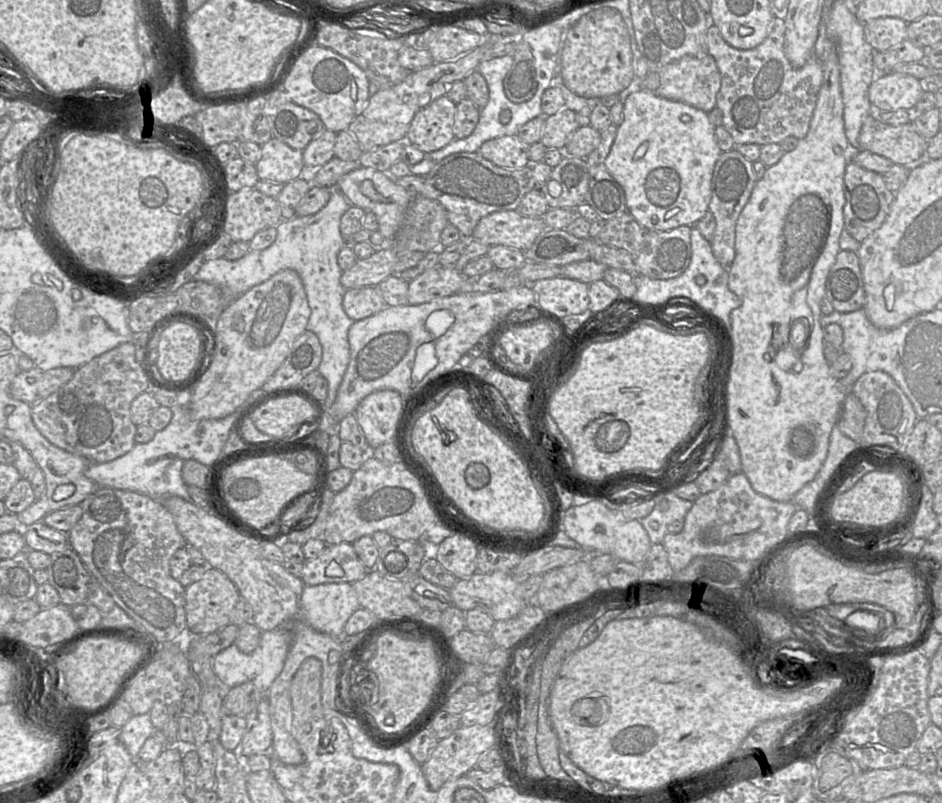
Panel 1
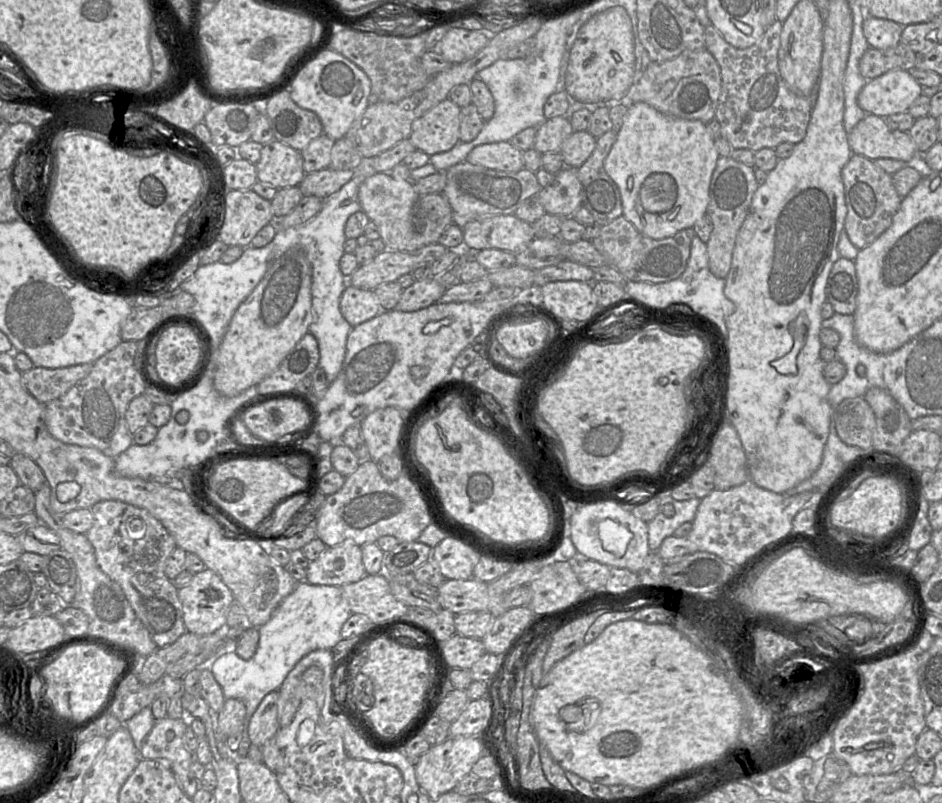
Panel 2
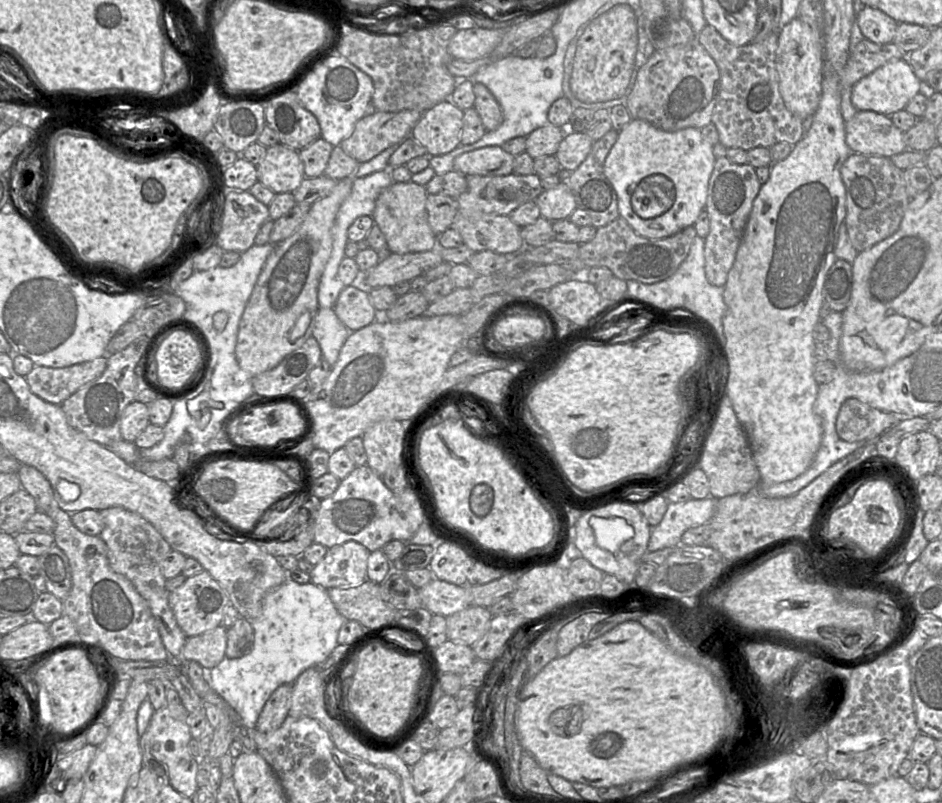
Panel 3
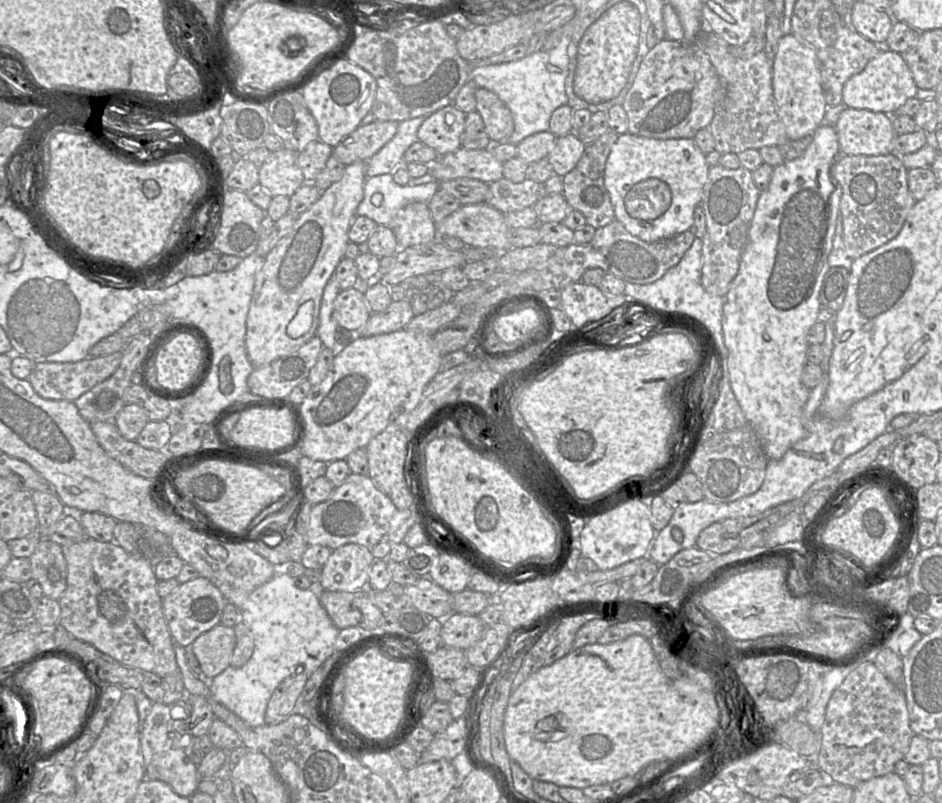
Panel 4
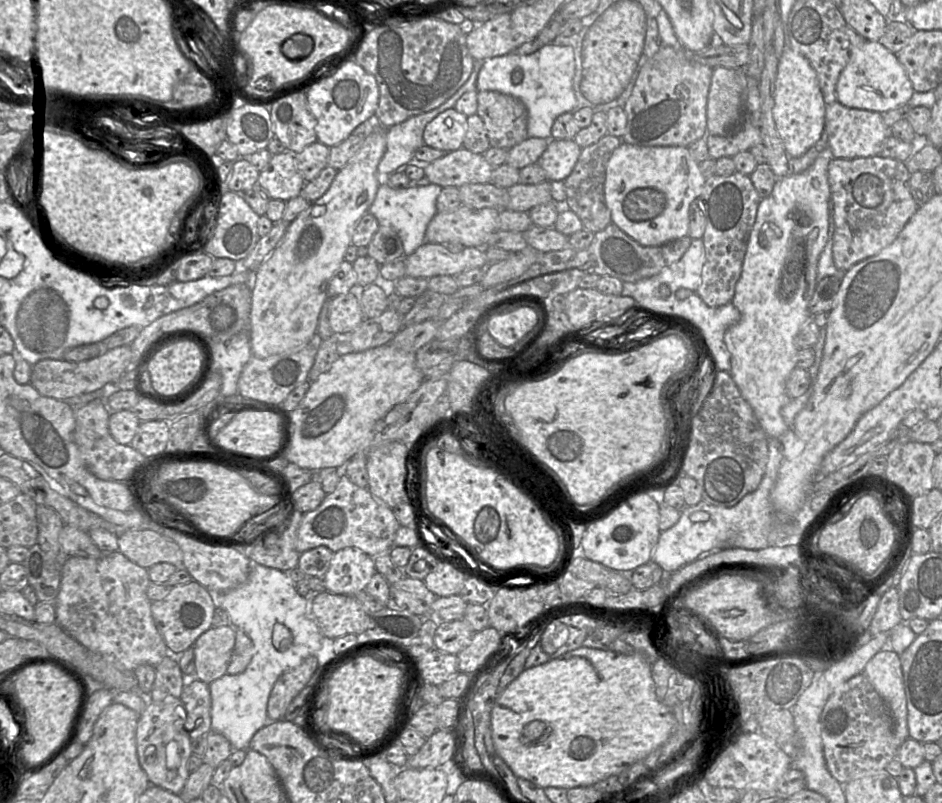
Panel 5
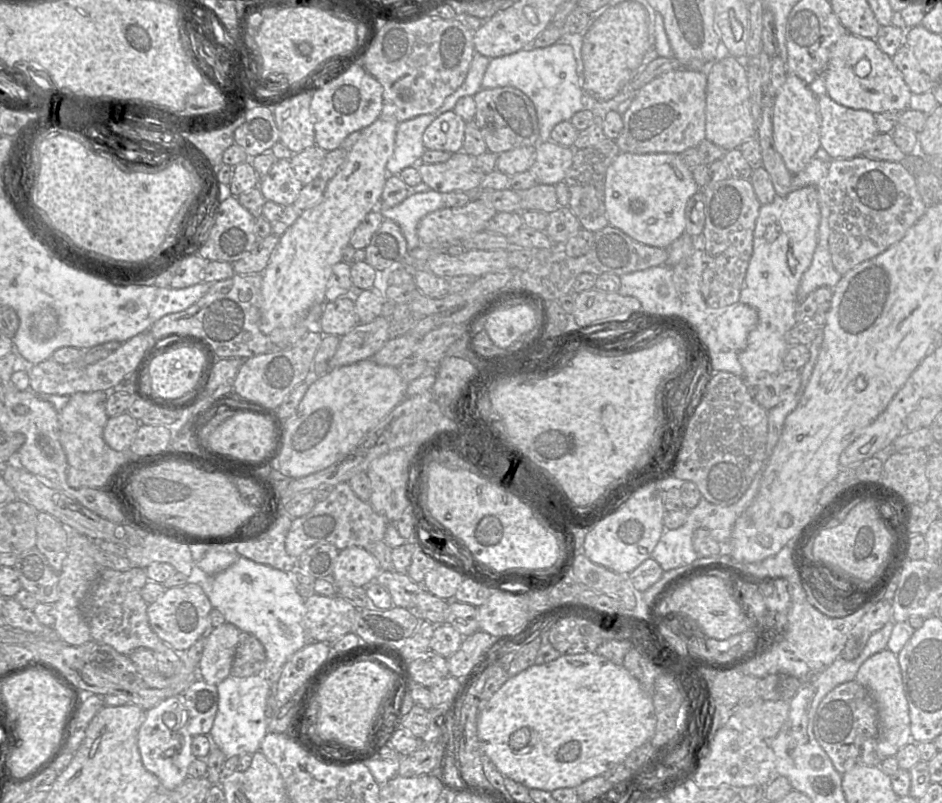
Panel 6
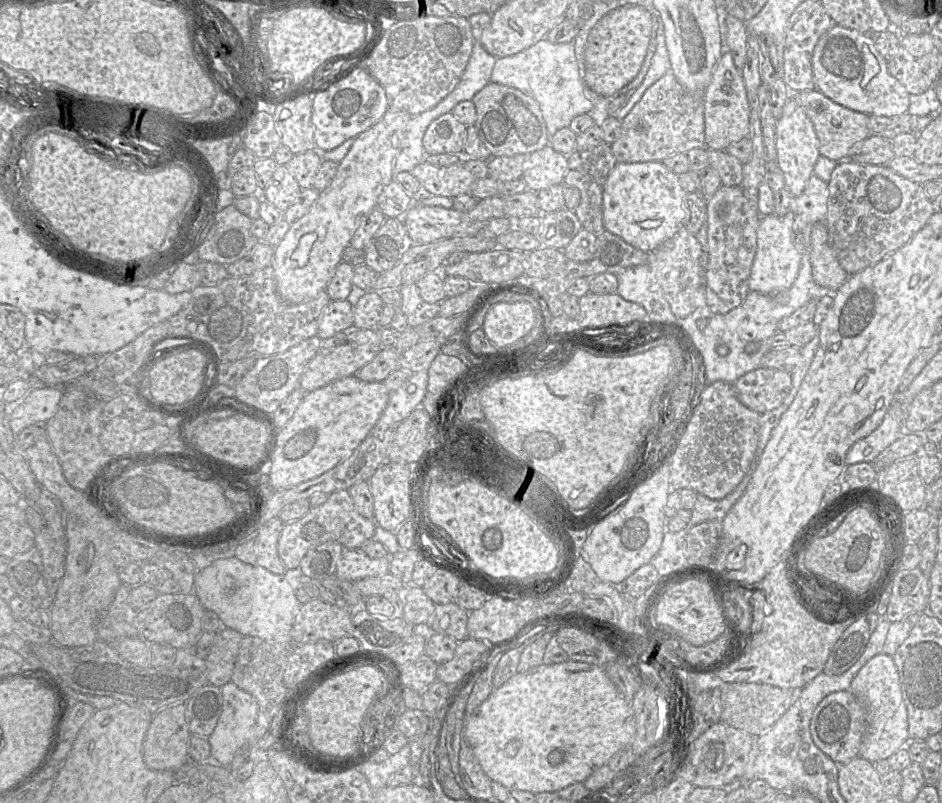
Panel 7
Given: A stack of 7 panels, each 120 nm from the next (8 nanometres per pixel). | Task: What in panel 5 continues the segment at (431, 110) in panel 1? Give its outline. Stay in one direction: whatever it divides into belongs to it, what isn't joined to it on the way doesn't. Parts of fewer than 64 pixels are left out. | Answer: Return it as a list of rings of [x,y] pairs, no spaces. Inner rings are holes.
[[[454,107],[443,111],[425,126],[424,144],[445,152],[463,147],[467,118],[468,116]]]

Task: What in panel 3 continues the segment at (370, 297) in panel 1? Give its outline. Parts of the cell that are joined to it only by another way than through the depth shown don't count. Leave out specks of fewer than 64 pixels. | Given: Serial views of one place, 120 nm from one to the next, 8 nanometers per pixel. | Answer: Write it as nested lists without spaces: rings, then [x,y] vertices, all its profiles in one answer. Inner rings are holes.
[[[360,283],[344,287],[336,301],[335,314],[350,332],[362,329],[380,317],[370,302],[368,289]]]

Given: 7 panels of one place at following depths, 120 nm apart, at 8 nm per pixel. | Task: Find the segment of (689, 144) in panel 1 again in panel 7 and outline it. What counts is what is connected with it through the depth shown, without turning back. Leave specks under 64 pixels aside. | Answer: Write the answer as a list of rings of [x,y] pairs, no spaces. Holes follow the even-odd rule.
[[[661,161],[617,162],[604,185],[604,228],[628,244],[651,252],[685,226],[687,194],[679,183],[678,175]]]

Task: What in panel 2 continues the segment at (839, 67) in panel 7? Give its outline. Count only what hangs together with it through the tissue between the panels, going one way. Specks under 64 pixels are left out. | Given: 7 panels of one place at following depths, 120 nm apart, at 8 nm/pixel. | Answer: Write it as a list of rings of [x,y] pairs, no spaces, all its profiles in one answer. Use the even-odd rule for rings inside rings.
[[[893,69],[868,80],[857,96],[857,103],[867,114],[887,118],[908,112],[921,94],[922,86],[908,70]]]

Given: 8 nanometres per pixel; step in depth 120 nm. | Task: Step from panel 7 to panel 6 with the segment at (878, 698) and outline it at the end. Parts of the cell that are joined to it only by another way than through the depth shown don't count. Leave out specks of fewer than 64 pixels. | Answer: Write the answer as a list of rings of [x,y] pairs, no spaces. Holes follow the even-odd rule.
[[[883,649],[866,659],[857,671],[855,680],[866,687],[876,703],[879,733],[876,752],[880,759],[895,757],[897,752],[911,741],[909,706],[905,696],[901,669],[897,655]]]

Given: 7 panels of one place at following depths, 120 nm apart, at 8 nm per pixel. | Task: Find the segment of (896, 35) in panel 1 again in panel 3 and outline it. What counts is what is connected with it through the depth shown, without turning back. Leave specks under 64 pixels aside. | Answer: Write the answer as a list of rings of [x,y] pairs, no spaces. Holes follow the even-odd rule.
[[[864,6],[856,19],[865,39],[876,44],[892,43],[898,23],[881,10]]]

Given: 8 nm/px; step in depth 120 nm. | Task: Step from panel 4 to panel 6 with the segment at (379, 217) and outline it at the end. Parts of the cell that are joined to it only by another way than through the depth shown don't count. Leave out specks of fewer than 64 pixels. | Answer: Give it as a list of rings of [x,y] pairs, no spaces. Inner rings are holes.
[[[430,189],[409,195],[401,203],[392,206],[377,207],[384,218],[394,220],[401,228],[406,241],[408,251],[421,245],[417,234],[419,221],[428,213],[446,208],[446,193]]]

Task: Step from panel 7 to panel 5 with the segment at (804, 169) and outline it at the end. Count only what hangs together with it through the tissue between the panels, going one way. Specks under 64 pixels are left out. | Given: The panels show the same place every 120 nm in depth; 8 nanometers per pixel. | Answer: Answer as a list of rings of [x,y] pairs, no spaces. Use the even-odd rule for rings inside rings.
[[[785,47],[778,60],[772,113],[789,157],[802,156],[820,140],[824,132],[825,111],[826,104],[816,72],[803,55],[791,47]]]

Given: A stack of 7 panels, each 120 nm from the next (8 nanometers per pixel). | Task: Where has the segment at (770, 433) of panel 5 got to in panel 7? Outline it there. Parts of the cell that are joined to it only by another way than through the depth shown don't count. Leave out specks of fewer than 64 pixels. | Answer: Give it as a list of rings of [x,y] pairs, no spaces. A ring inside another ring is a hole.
[[[791,211],[784,216],[772,213],[761,217],[757,229],[756,254],[748,281],[750,291],[770,294],[787,291],[793,285],[801,263],[801,255],[793,243],[793,220]]]

